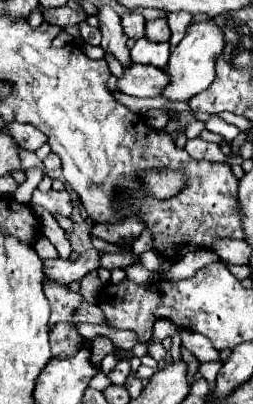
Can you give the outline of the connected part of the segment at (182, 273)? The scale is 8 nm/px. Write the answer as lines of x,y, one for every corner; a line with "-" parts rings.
197,249
197,251
187,253
187,255
185,255
183,259
179,259
177,263
173,263
171,269
165,271
165,273
161,273
159,277
161,277
163,281
181,281
181,279
193,277
201,267
205,267
205,265
209,265
209,263
213,263
213,261
219,261
219,257
217,257
215,253

